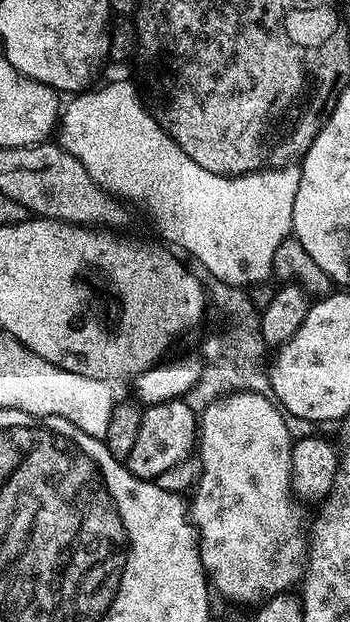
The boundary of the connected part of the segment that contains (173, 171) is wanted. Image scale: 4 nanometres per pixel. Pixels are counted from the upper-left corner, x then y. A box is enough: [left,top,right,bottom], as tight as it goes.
[60,82,302,288]

